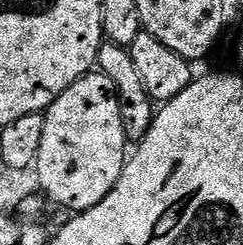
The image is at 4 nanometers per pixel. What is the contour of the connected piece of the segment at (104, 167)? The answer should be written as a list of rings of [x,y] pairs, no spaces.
[[[87,74],[59,95],[44,116],[43,145],[39,148],[36,165],[40,190],[53,203],[70,207],[73,213],[99,205],[99,201],[115,189],[127,158],[117,86],[111,77]]]

